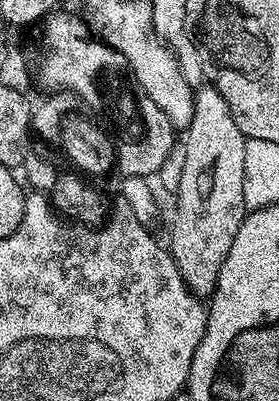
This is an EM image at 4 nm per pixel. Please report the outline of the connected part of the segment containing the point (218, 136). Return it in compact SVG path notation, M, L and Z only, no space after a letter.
M209 83L203 86L202 90L199 88L194 94L192 123L184 131L185 158L168 248L187 287L197 297L209 299L213 297L218 285L220 267L224 259L228 259L228 251L232 251L232 239L236 239L236 231L240 231L248 212L244 203L244 147L248 139L240 131L240 127L236 127L236 119L228 103L224 103L220 91L216 91Z

